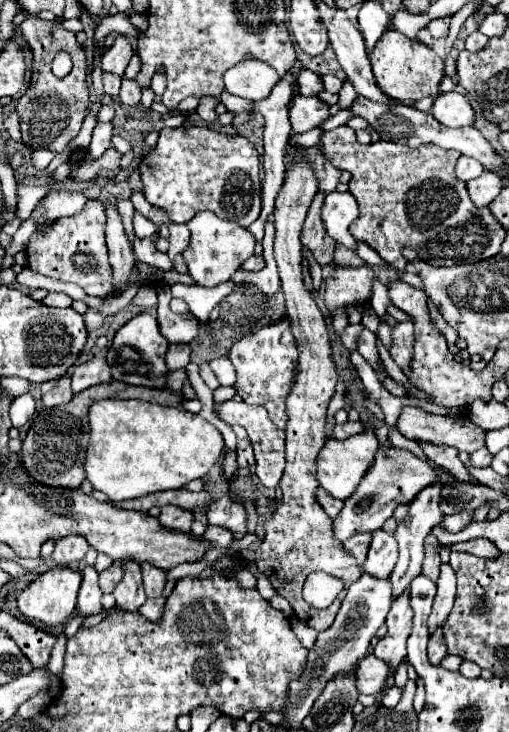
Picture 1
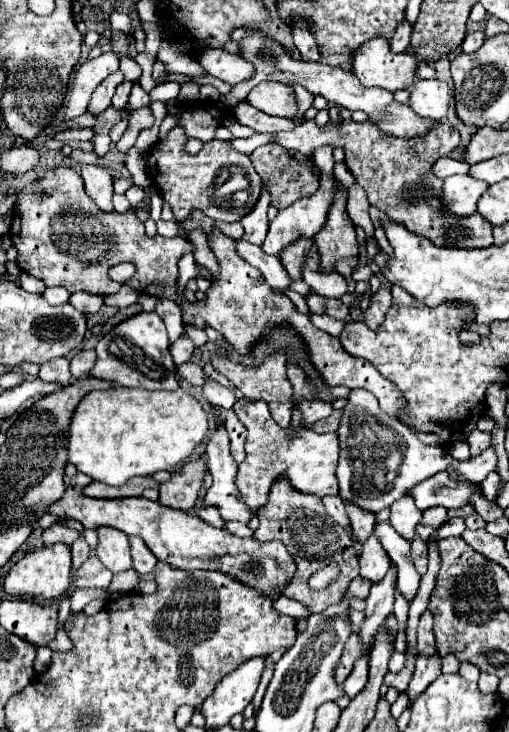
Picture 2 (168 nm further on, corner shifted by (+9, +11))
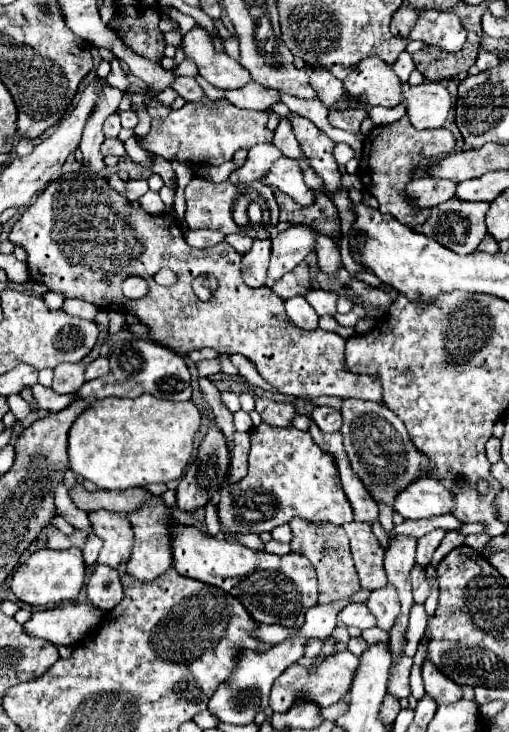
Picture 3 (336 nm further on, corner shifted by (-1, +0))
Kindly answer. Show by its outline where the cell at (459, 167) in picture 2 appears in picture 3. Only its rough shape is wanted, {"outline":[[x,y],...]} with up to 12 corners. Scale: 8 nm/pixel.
{"outline":[[436,177],[412,179],[406,197],[432,209],[454,197],[456,185]]}

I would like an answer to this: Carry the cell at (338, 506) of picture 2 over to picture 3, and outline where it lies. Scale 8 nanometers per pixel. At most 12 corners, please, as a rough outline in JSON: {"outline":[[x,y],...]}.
{"outline":[[346,523],[364,589],[386,585],[384,547],[370,523]]}

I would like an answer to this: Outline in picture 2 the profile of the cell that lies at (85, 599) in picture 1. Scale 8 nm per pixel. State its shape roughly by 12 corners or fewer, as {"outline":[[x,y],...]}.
{"outline":[[82,536],[72,548],[72,568],[88,560],[90,548]]}

